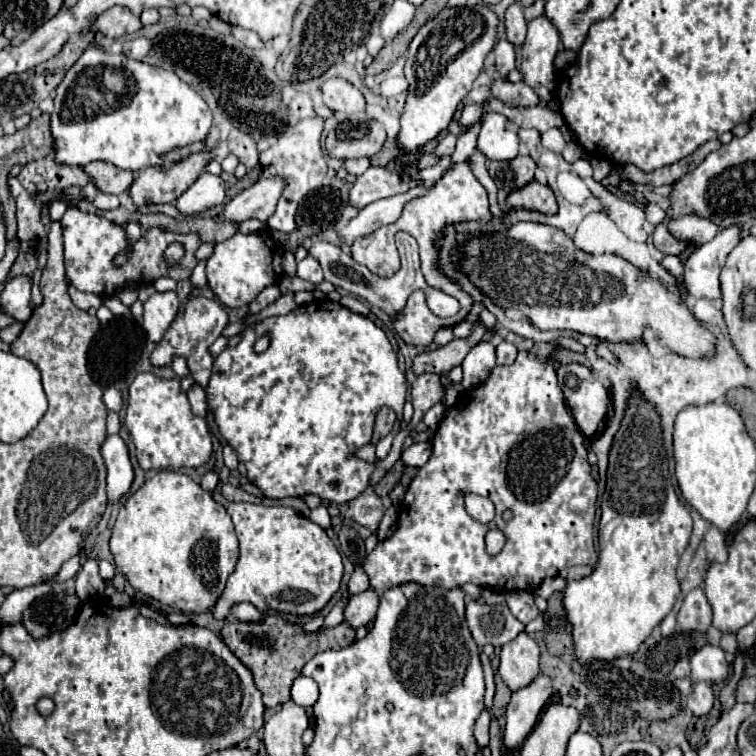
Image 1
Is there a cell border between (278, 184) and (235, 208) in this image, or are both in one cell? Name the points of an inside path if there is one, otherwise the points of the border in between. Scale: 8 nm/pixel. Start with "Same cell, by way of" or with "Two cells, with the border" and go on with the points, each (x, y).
Same cell, by way of (239, 208)

